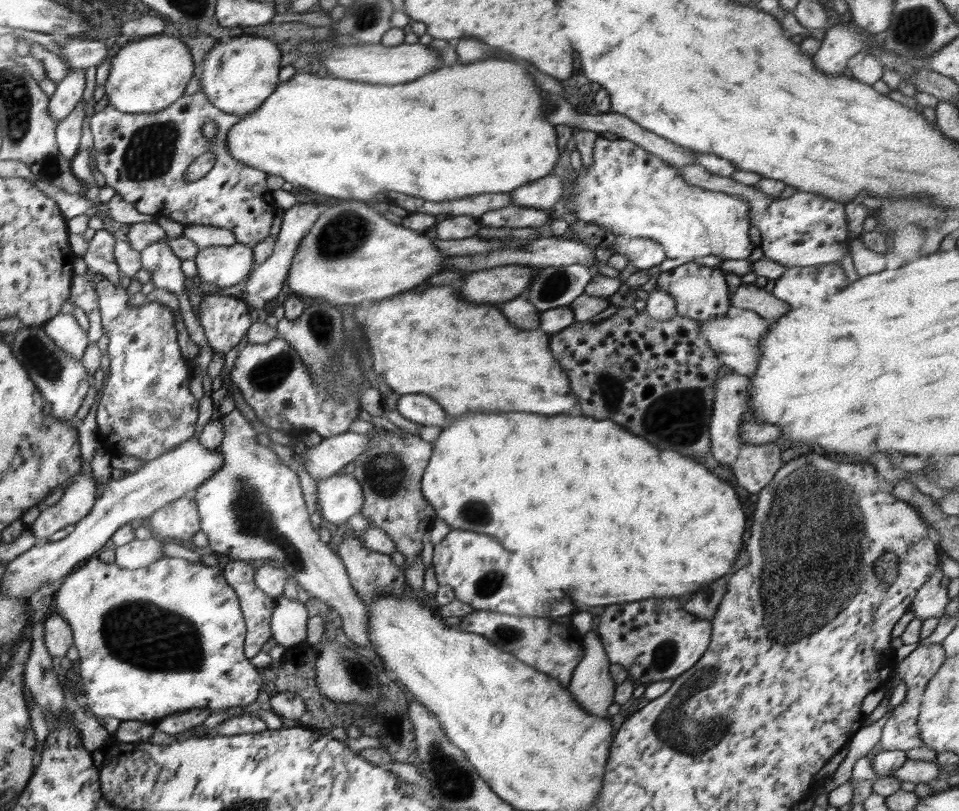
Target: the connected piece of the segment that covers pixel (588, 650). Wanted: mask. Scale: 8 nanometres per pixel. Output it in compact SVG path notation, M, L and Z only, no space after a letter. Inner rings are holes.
M590 630L582 641L585 655L576 665L568 689L586 712L600 718L606 717L606 708L613 703L617 687L609 673L611 662L599 633ZM594 692L606 692L606 698L596 696L594 700Z

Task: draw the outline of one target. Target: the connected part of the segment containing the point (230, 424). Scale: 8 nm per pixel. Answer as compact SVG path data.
M237 408L222 418L222 431L224 438L218 447L223 456L223 465L193 493L197 513L200 515L200 530L208 537L208 551L224 554L231 561L269 558L279 562L282 568L286 568L285 571L298 584L300 590L306 590L312 598L322 600L338 612L346 638L364 648L375 648L367 635L369 634L367 629L369 614L366 613L368 607L352 588L341 558L328 547L328 544L320 541L319 531L312 527L311 515L306 510L296 470L284 465L269 446L258 443L258 433Z

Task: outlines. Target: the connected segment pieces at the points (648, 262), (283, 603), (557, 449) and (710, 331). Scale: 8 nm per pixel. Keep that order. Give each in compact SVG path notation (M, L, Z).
M617 235L611 248L631 259L632 264L639 270L658 266L667 258L662 244L630 235Z
M287 597L275 598L271 618L271 636L277 644L292 647L306 641L308 613L305 599L292 601Z
M508 412L508 414L468 414L444 429L433 442L433 451L421 480L424 498L434 507L436 518L443 520L452 529L470 530L492 536L500 541L510 552L530 552L534 558L544 562L544 570L538 572L536 580L544 584L548 578L556 576L558 588L562 588L570 598L588 604L588 606L608 606L644 600L652 596L669 598L672 596L690 596L712 580L736 572L738 556L742 552L742 536L746 530L746 514L740 508L738 496L732 486L708 472L706 466L692 462L689 457L676 451L658 450L647 440L642 440L627 429L610 420L592 420L586 416L536 416L528 412Z
M742 311L738 316L702 320L699 326L699 336L707 340L708 347L716 353L722 364L726 364L734 372L746 375L748 378L755 373L762 351L760 339L770 328L768 321L756 315L756 312Z

